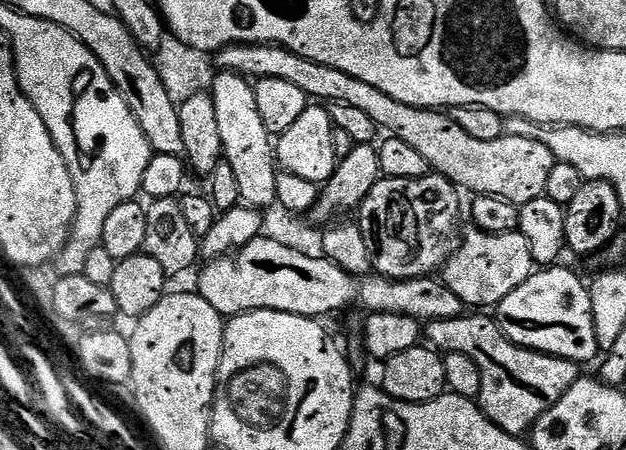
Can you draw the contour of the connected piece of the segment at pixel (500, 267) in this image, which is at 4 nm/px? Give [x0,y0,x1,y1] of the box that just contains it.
[442,228,534,308]

